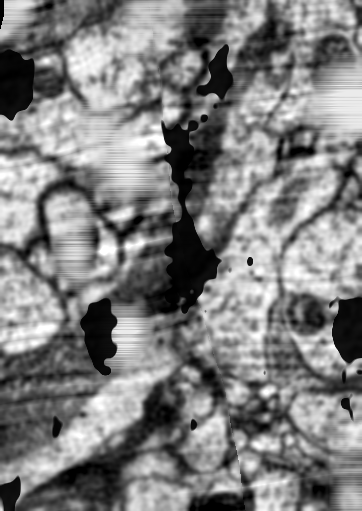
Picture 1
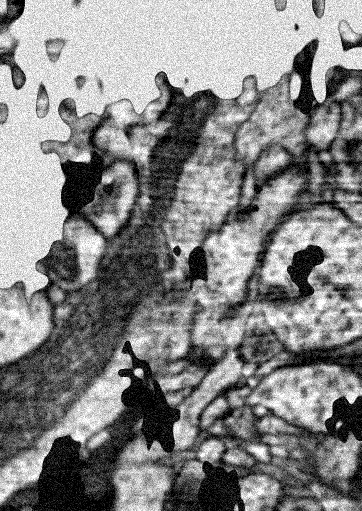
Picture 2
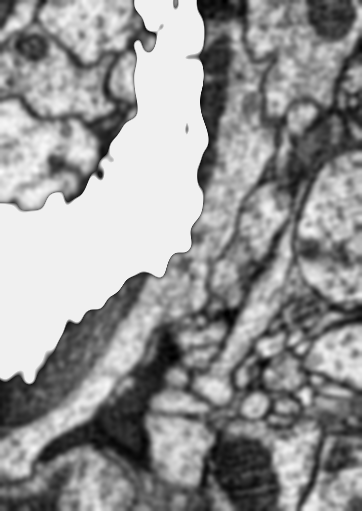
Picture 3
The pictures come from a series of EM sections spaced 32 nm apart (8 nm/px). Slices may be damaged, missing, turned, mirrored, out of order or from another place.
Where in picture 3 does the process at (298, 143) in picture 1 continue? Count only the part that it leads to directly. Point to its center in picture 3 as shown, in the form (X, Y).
(302, 115)

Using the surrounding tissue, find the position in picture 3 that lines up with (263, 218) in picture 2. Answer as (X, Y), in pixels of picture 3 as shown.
(299, 165)

